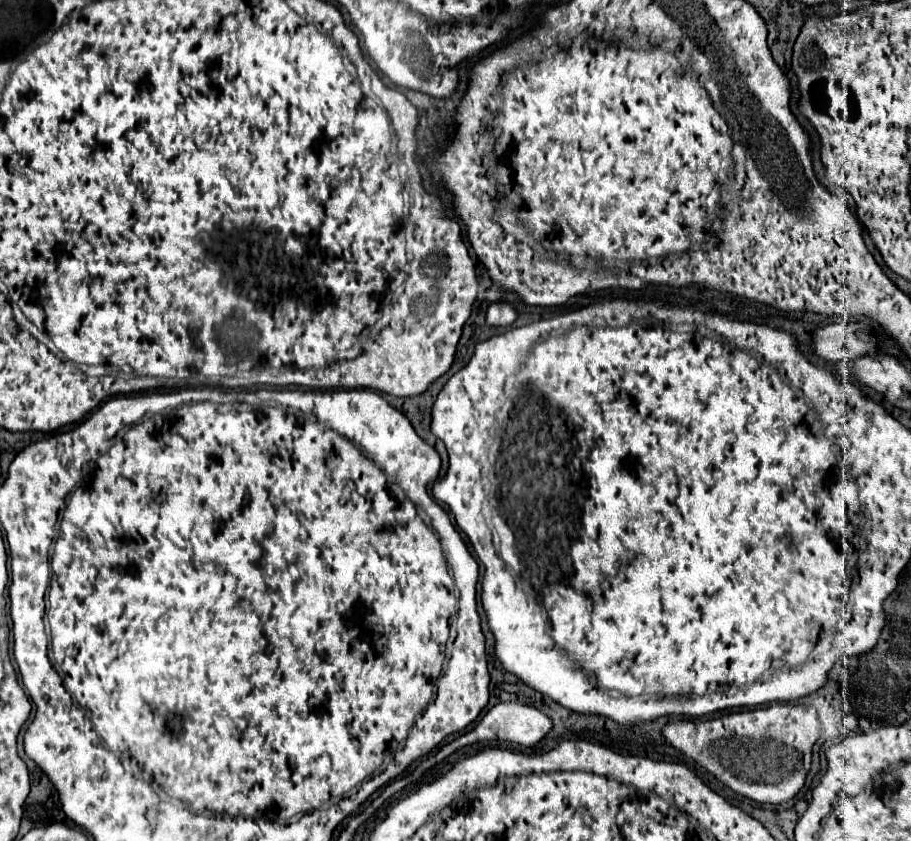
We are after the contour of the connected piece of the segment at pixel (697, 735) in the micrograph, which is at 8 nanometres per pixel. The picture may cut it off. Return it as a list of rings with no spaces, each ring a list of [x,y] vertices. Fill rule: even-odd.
[[[775,702],[751,712],[732,711],[715,720],[669,722],[663,728],[671,746],[691,756],[733,792],[761,804],[789,802],[805,786],[811,748],[819,732],[821,724],[815,708],[788,702]]]

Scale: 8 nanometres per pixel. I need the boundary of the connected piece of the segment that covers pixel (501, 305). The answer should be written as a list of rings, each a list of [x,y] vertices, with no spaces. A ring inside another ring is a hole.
[[[493,302],[487,310],[489,326],[509,326],[517,318],[517,310],[511,302]]]

